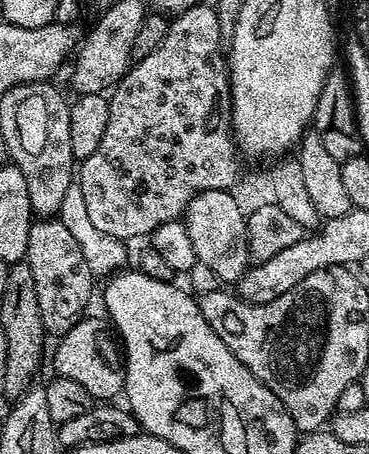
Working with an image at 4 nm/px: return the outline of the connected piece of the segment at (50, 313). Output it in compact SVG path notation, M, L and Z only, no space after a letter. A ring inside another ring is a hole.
M40 217L30 229L26 262L34 273L34 286L38 292L38 309L42 313L42 325L49 336L59 337L70 333L78 321L85 318L88 302L92 299L94 276L82 249L70 229L62 225L59 217Z

